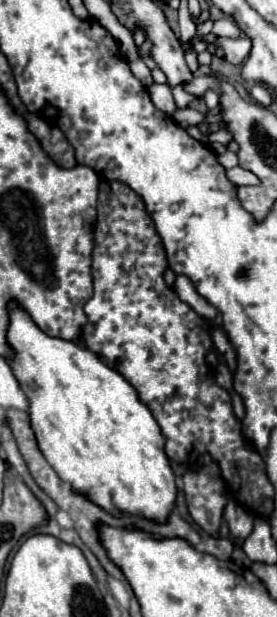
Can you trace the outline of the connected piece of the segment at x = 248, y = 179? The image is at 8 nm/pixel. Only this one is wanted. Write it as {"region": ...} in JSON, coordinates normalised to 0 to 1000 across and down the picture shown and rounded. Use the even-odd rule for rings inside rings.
{"region":[[[863,267],[841,271],[841,274],[827,274],[827,277],[819,277],[819,287],[827,287],[827,293],[841,293],[848,300],[935,300],[935,297],[942,297],[921,280],[906,280],[906,277],[892,277],[892,274],[863,271]]]}

